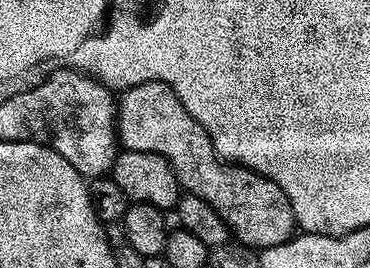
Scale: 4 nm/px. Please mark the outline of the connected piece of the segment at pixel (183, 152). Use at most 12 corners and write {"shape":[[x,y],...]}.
{"shape":[[164,80],[125,87],[116,138],[163,154],[241,245],[296,234],[284,190],[223,160]]}

